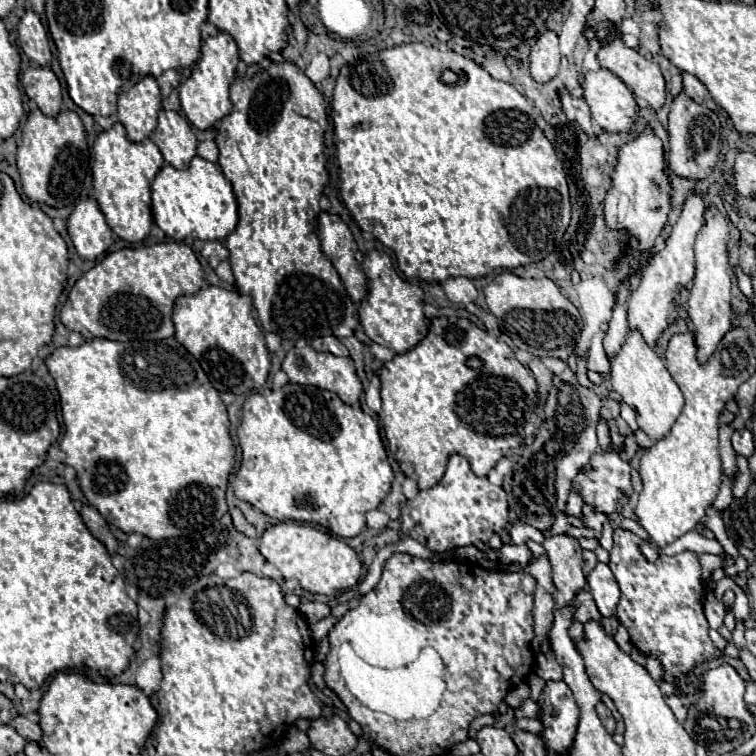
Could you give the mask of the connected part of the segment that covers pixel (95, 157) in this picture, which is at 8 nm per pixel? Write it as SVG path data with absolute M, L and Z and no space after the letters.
M116 122L110 130L98 134L91 151L94 198L106 216L114 234L128 242L140 242L150 234L152 208L150 208L150 184L156 172L164 166L164 158L158 146L146 138L142 142L130 142L126 128Z

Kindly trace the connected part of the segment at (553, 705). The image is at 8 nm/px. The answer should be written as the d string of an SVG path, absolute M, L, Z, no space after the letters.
M548 680L540 696L540 718L546 726L542 738L552 754L566 754L578 726L578 706L564 680Z

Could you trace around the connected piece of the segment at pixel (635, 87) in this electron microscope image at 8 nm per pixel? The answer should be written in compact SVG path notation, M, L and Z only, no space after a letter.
M622 40L600 46L598 62L602 68L614 72L626 82L626 86L644 98L654 110L660 110L665 103L665 79L658 64L646 60L638 50L624 46Z

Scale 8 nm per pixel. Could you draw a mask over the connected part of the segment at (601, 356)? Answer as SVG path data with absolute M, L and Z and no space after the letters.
M604 330L596 332L596 336L592 338L592 346L588 350L588 368L594 372L608 372L610 368L610 362L602 348L602 338L604 338Z

